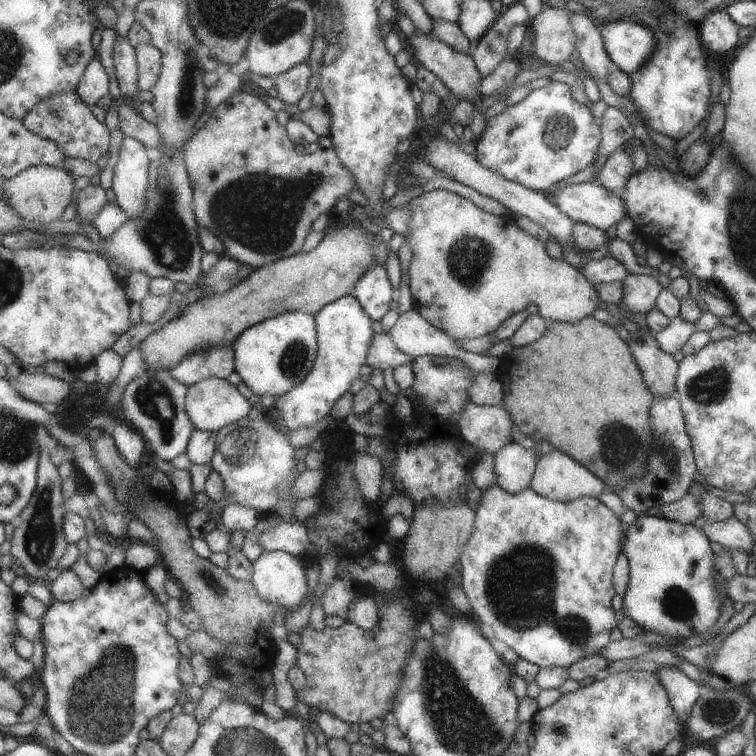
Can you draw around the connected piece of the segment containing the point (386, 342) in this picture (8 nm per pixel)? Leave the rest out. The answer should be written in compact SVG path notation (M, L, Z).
M387 333L375 335L374 342L368 351L368 364L372 368L384 371L386 367L396 368L397 366L412 364L414 358L400 352L391 341Z

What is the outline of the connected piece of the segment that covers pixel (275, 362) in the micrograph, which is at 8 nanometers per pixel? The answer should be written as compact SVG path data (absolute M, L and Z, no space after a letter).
M285 312L255 324L235 342L237 372L243 382L262 399L275 400L299 387L314 370L319 358L317 315Z

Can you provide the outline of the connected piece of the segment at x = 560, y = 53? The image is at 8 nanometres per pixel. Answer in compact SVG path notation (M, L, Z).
M547 7L530 20L534 52L546 65L563 64L574 52L577 34L567 9Z

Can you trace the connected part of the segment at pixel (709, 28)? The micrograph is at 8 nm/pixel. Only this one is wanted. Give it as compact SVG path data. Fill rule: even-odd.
M725 9L711 12L698 26L701 45L713 58L717 58L718 54L726 54L741 44L741 37L738 36L741 26L730 18Z

